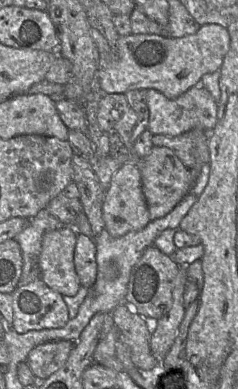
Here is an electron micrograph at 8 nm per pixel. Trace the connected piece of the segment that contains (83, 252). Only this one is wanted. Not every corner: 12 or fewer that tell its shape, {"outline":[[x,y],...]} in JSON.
{"outline":[[77,234],[74,267],[81,286],[97,276],[93,239]]}

